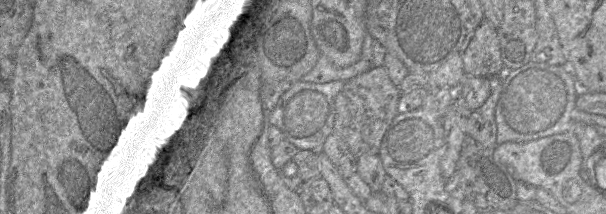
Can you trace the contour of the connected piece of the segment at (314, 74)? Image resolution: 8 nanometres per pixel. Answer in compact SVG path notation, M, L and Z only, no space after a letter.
M319 53L315 65L301 78L305 82L324 83L333 80L348 81L354 76L372 68L372 63L368 60L360 59L347 66L338 67L332 64L323 54Z

